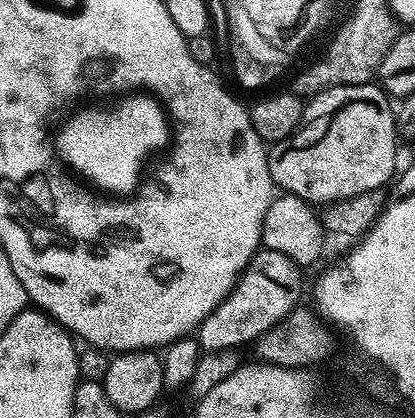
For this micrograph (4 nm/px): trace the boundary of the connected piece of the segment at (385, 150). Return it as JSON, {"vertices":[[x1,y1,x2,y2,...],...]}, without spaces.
{"vertices":[[375,83,337,85,312,96,303,106,302,124,290,137,270,146,267,166,276,186,284,194,322,207,345,201,365,191,384,188,388,184,386,181,396,176,397,113,393,105,391,109,391,104,392,98]]}

